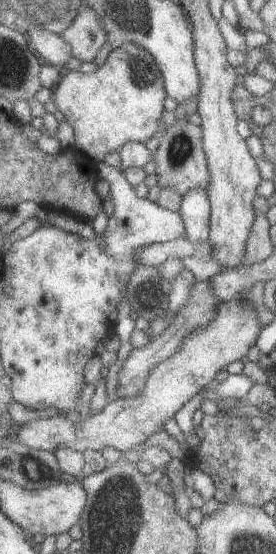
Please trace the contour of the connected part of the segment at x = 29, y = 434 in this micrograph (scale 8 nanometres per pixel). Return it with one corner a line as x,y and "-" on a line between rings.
233,298
228,302
219,303
213,321
188,335
174,354
149,371
144,386
134,396
107,400
107,404
99,412
88,414
89,416
82,420
79,417
75,420
69,419
68,416
61,418
55,412
38,414
36,420
31,420
18,428
16,442
28,448
49,453
54,453
59,448
67,448
81,454
85,450
101,452
105,447
121,452
135,449
138,445
145,443
150,435
162,429
165,421
171,419
194,395
199,394
205,386
211,384
217,372
246,355
247,351
254,346
260,328
250,300
241,301

